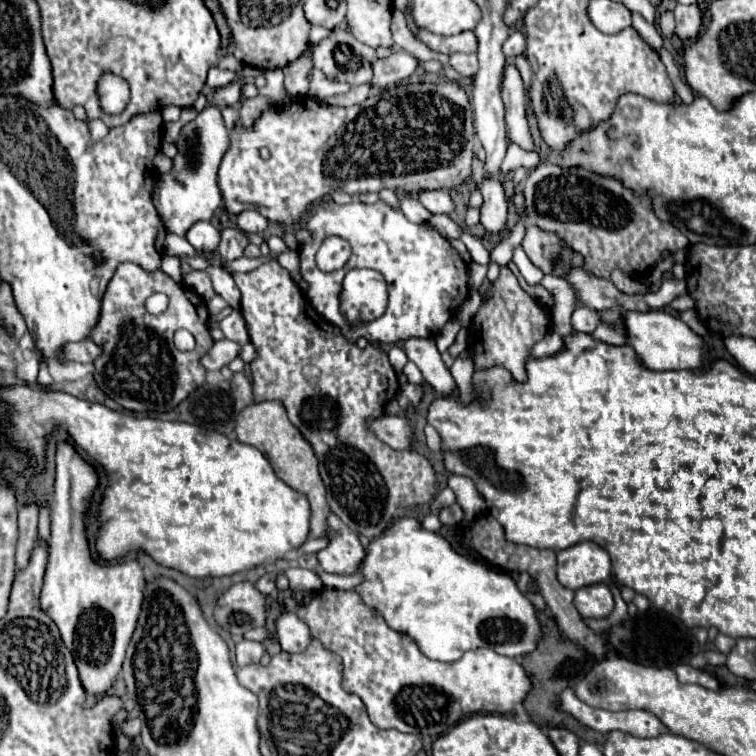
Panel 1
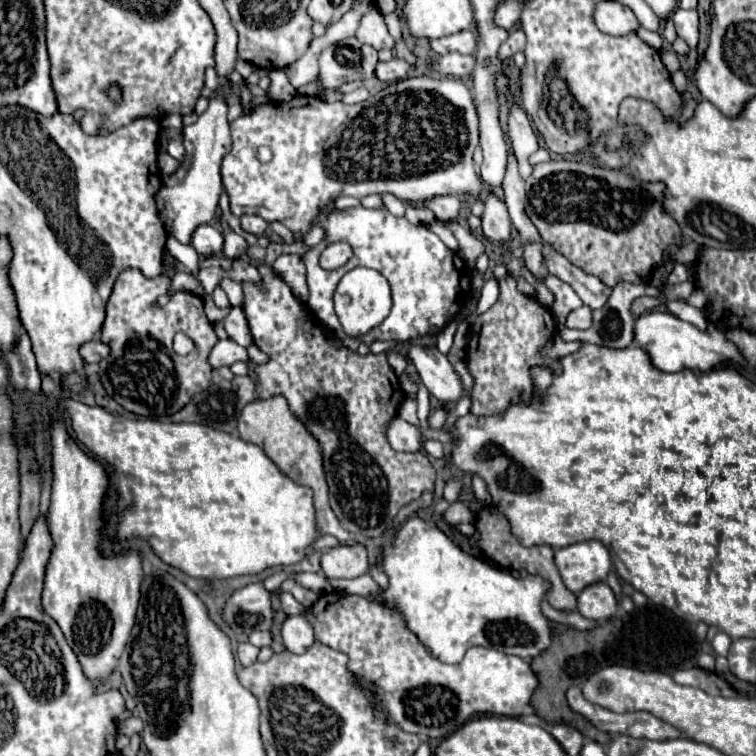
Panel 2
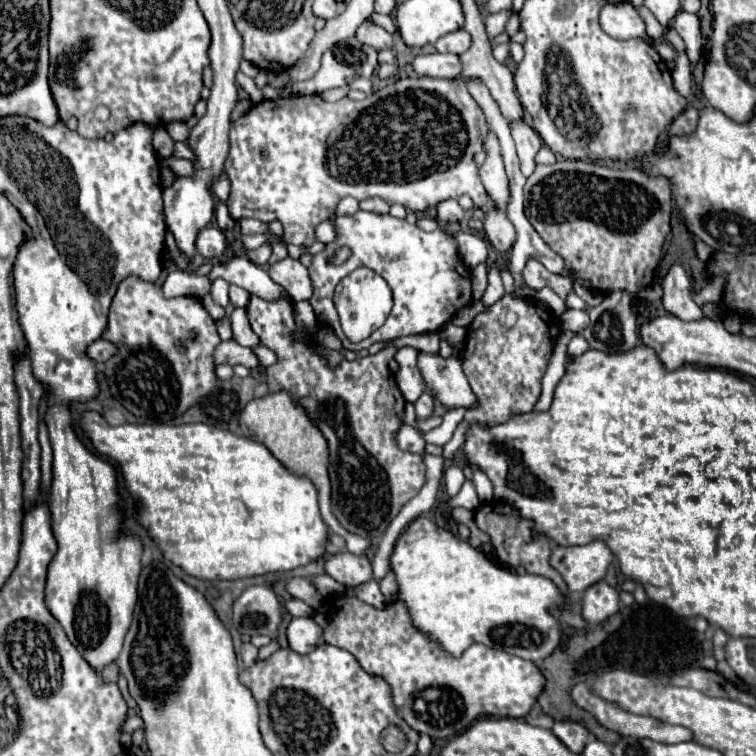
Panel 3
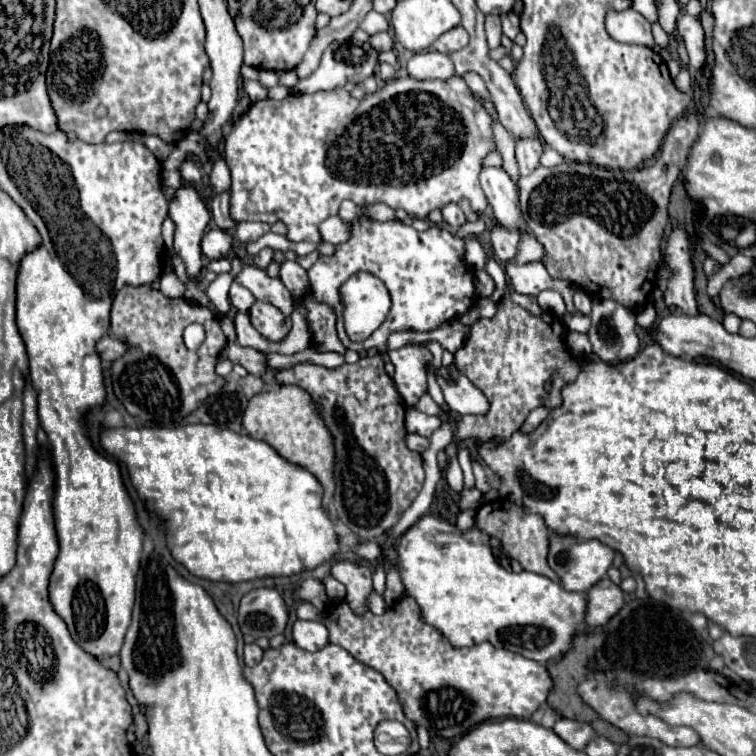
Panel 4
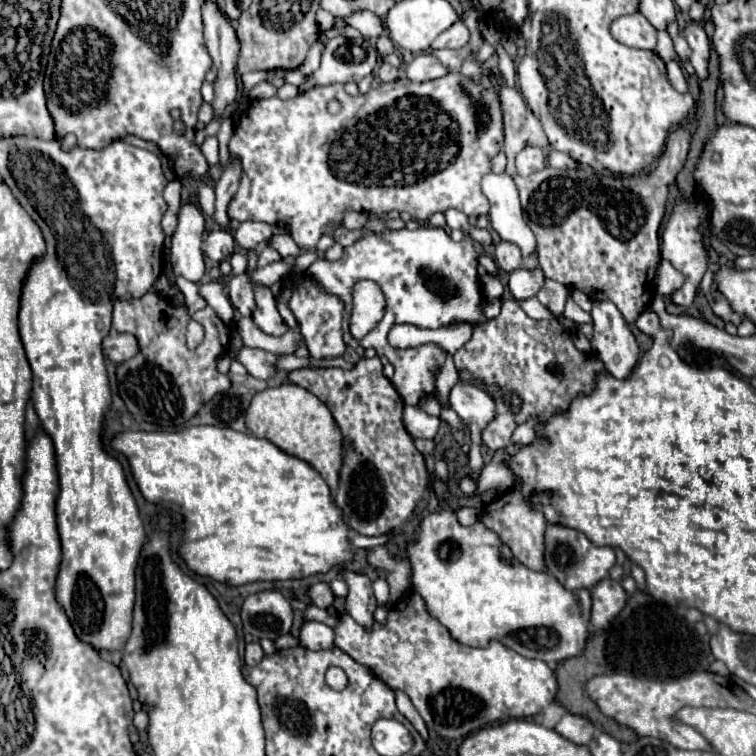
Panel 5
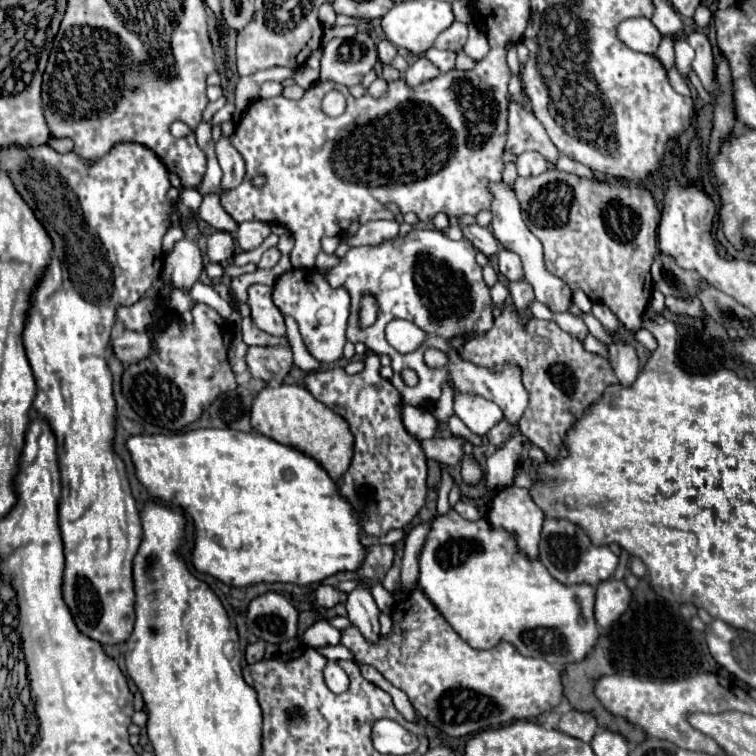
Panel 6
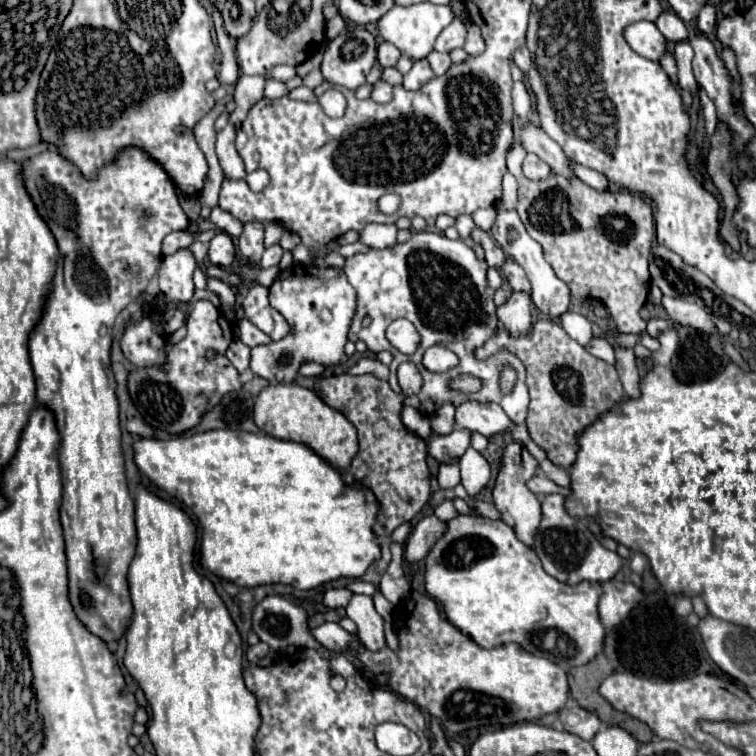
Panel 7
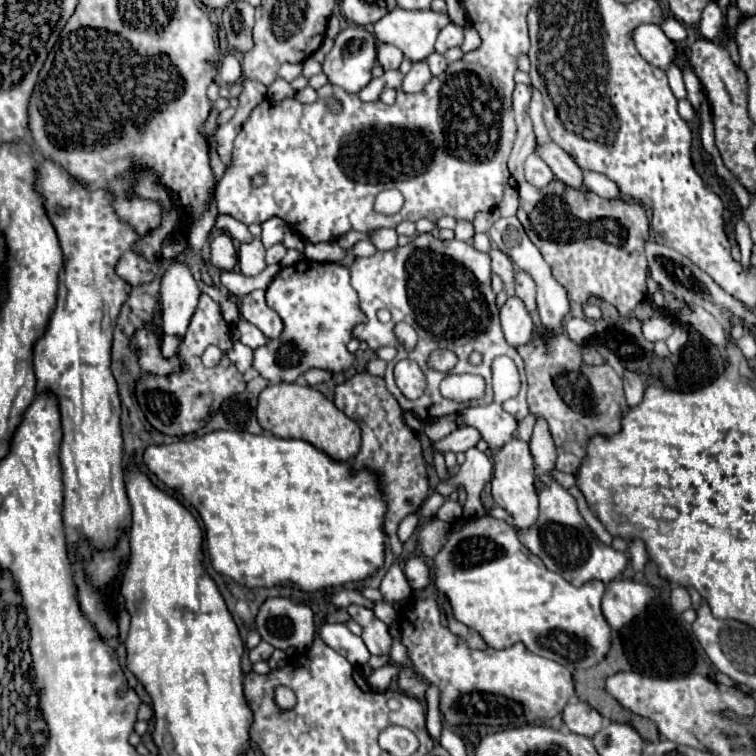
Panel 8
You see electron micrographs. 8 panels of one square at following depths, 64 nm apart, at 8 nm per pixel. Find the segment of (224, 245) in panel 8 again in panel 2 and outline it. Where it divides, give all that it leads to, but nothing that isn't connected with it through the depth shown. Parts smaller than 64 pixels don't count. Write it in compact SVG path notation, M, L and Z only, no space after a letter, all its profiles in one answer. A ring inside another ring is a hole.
M202 224L194 230L192 234L192 246L196 248L196 252L200 256L216 256L222 252L222 234L210 226L210 224Z

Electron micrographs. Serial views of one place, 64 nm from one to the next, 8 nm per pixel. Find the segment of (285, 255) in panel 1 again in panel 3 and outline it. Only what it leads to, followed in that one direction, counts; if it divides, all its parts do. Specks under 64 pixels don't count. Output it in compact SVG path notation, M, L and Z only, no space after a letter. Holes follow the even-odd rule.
M286 256L284 260L272 264L268 268L268 274L276 284L280 284L290 294L290 298L294 302L296 300L308 300L312 296L312 284L308 278L308 268L300 260Z

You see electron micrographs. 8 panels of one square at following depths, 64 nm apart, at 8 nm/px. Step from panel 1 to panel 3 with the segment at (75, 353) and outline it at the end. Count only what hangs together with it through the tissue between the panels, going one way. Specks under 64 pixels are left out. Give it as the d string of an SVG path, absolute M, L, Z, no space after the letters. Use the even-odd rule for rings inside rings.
M98 338L96 342L92 342L86 350L88 358L94 360L94 362L106 362L110 356L116 354L116 346L104 338Z

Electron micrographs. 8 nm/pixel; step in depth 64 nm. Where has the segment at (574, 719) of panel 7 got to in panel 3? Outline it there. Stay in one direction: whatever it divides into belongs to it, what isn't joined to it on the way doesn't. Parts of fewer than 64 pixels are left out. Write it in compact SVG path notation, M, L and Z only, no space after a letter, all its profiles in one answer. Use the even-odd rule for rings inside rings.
M556 722L552 732L560 738L560 742L574 754L580 754L590 738L588 730L576 722Z

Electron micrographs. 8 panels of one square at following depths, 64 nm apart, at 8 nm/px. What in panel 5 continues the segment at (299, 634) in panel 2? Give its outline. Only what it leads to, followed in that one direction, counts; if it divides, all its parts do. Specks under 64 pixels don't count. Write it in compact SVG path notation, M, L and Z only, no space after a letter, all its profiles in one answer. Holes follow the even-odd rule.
M304 622L298 640L308 650L324 650L334 646L334 632L322 622Z

